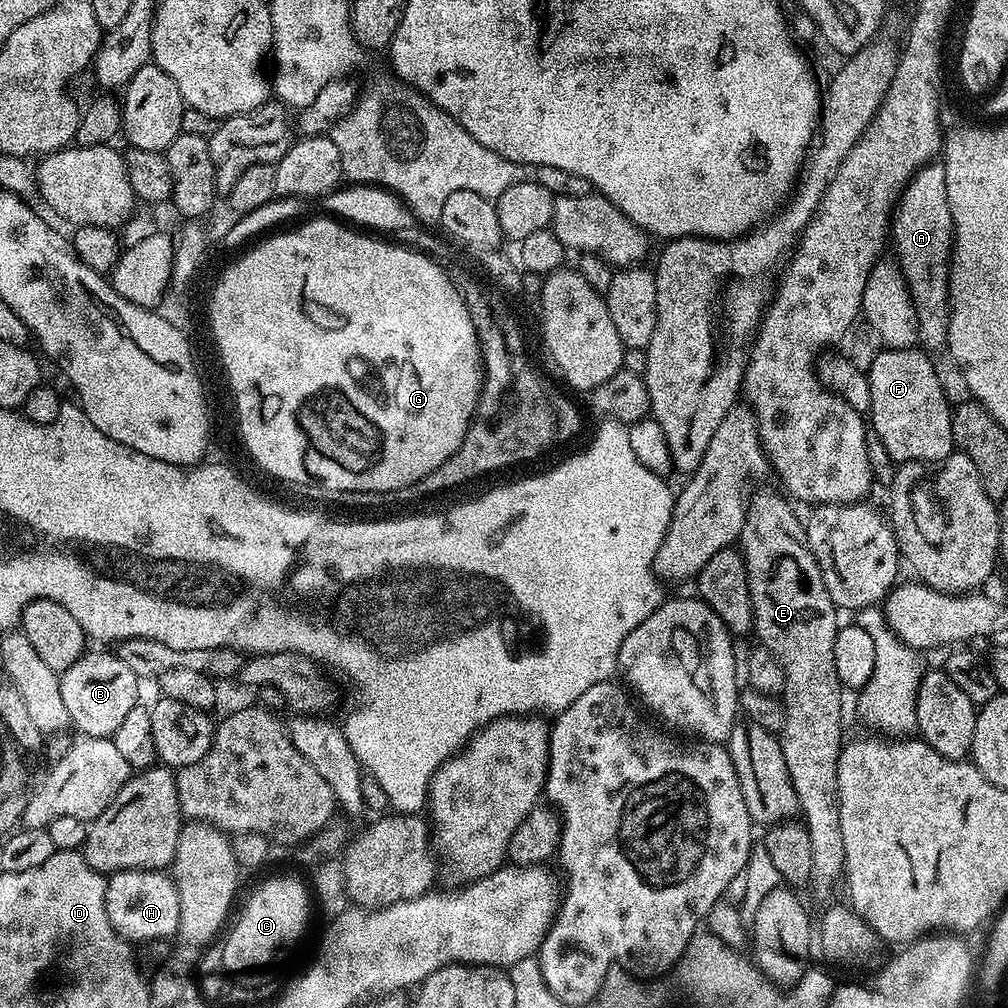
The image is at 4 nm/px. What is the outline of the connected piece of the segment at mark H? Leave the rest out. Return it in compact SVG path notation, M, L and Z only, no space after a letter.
M135 868L111 873L105 886L105 908L110 926L129 942L168 940L175 937L180 926L178 890L167 871L151 872Z

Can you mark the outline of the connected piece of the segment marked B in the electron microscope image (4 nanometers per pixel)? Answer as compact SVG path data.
M85 651L83 656L78 658L78 662L74 662L74 666L70 666L65 672L59 673L62 703L69 714L71 727L77 728L77 733L86 736L107 736L111 738L114 730L118 730L118 725L126 718L126 714L130 714L130 710L134 710L136 704L141 703L140 685L142 680L136 676L130 667L126 666L122 658L117 656L115 651L110 652L92 652Z

